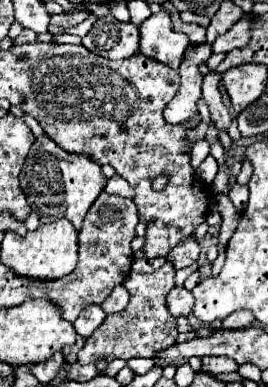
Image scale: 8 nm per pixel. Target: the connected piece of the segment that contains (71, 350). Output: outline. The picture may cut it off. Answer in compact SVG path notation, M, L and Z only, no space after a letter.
M77 336L77 342L73 346L65 346L65 350L61 350L65 354L65 362L73 364L77 360L77 352L83 348L83 344L85 344L85 340L81 336Z

